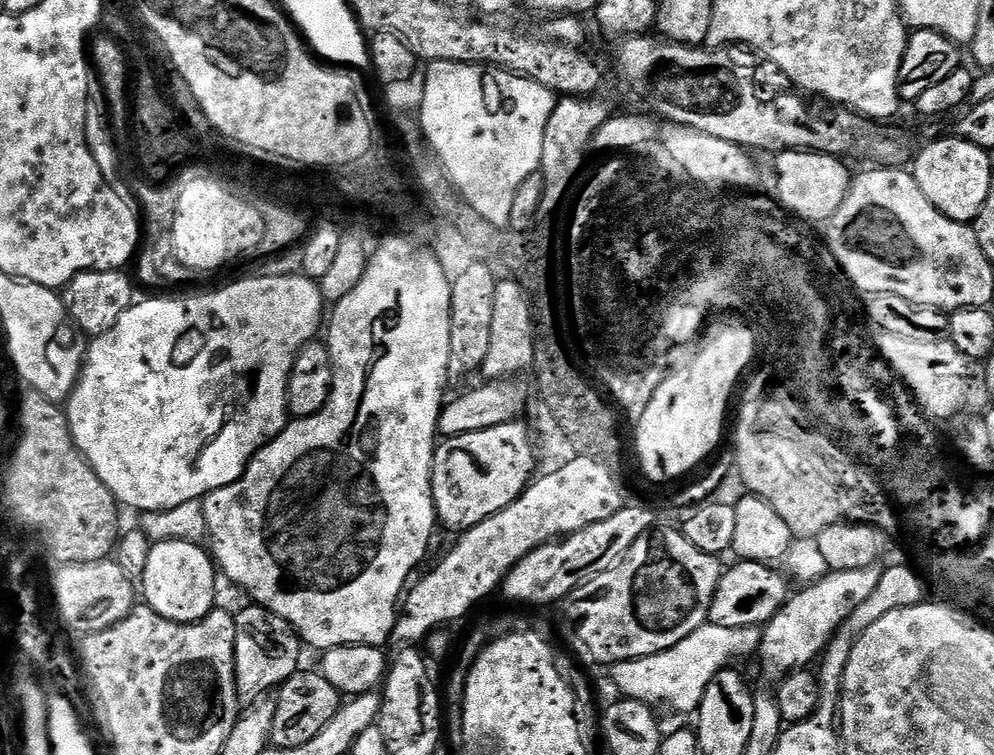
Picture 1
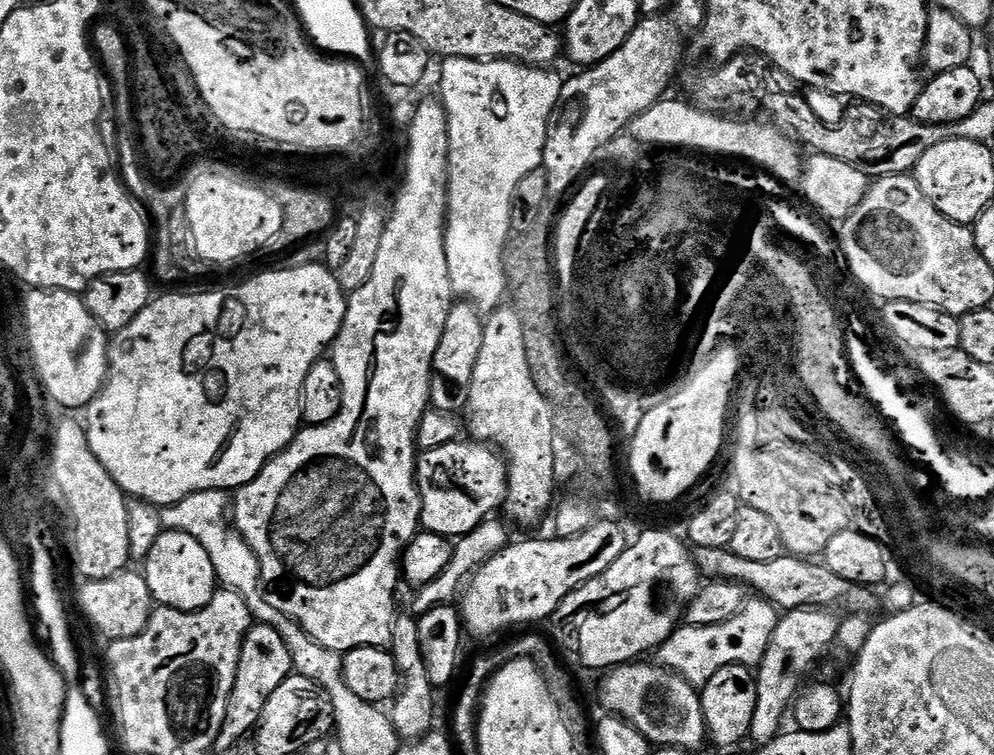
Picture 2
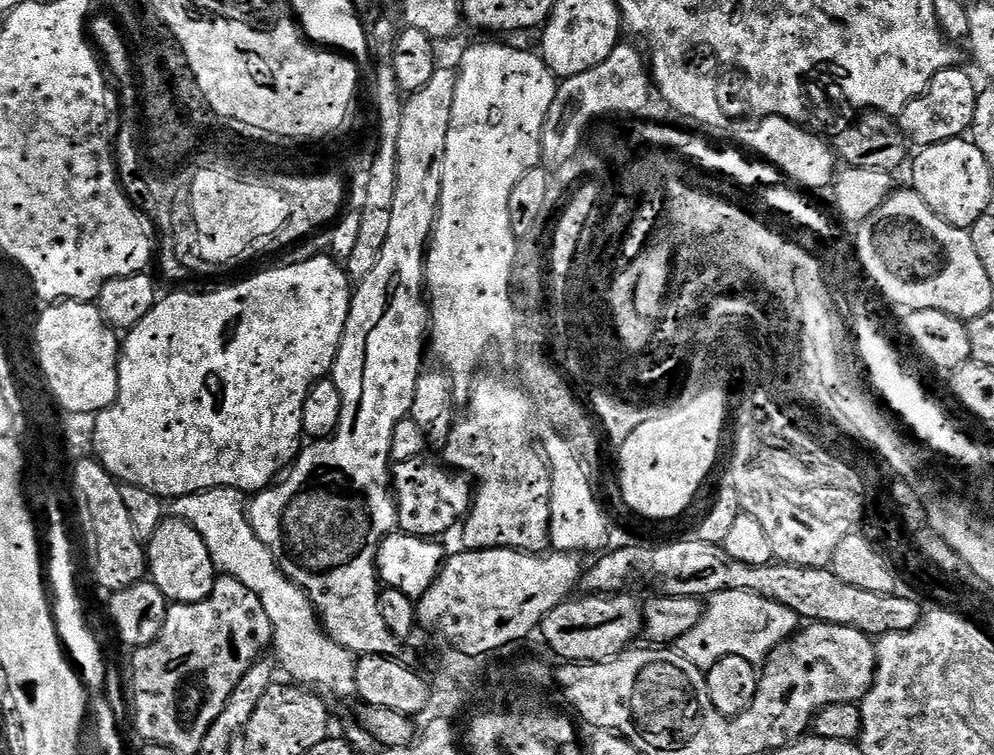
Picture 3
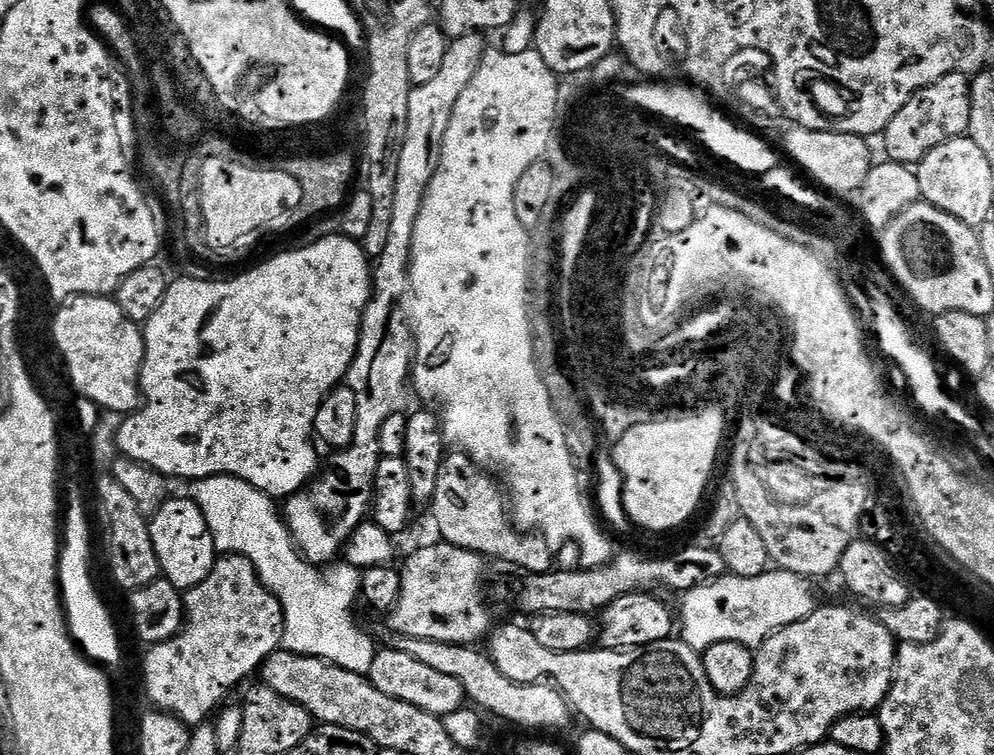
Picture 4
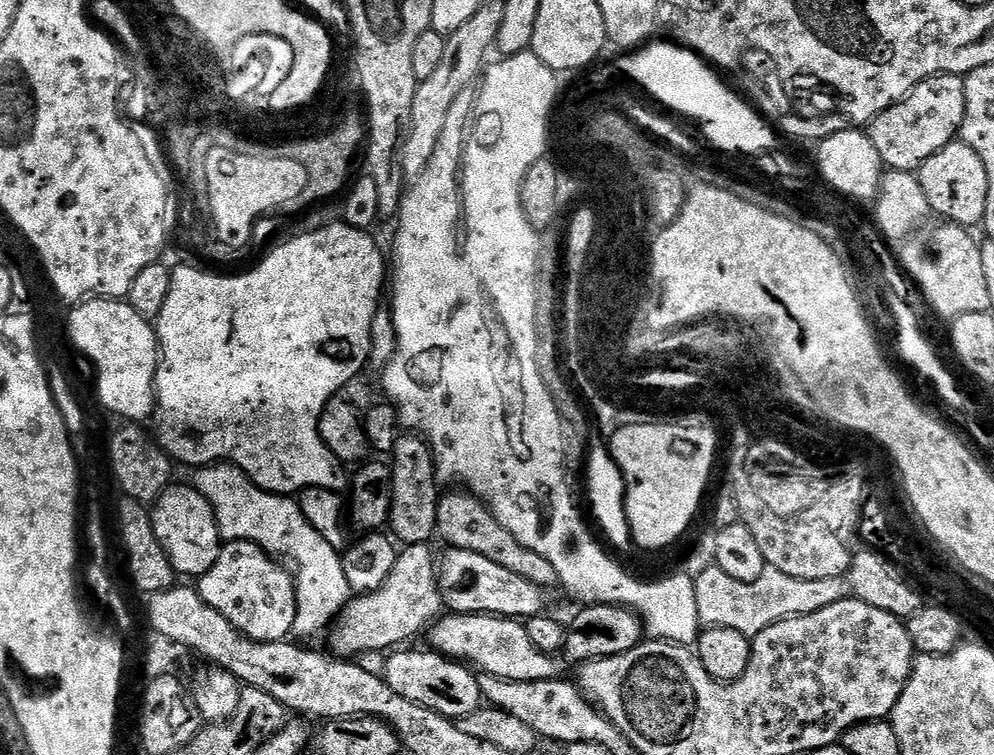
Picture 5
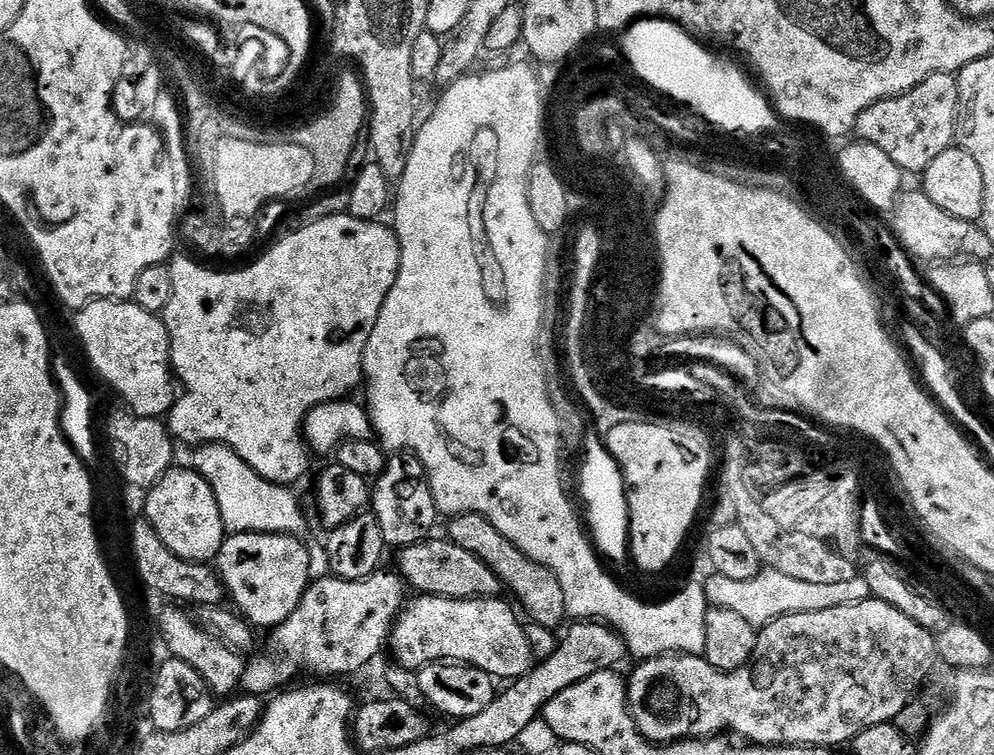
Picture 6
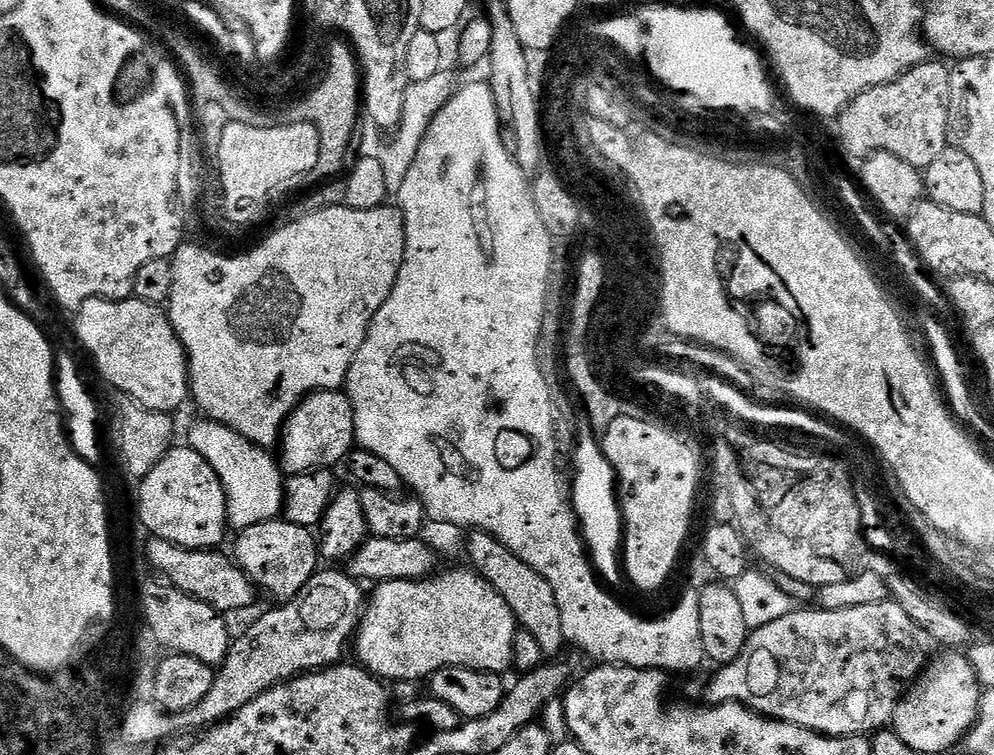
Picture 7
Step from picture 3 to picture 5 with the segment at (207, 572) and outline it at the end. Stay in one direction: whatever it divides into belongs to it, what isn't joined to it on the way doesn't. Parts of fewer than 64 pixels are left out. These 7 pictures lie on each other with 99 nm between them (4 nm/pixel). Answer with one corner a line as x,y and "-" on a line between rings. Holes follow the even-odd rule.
169,486
151,509
154,534
171,562
173,572
181,577
199,578
206,574
206,570
210,570
210,566
214,566
214,562
218,562
222,541
216,525
216,515
210,502
206,502
198,489
191,486
176,487

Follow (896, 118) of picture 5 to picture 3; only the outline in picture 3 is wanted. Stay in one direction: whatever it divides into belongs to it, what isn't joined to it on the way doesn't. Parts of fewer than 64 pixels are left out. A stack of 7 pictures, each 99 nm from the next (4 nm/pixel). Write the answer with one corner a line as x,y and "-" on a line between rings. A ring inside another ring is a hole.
957,66
934,74
928,89
918,94
900,111
900,129
904,131
904,137
917,149
929,148
938,142
961,139
971,129
978,87
972,81
971,74
963,72
962,69
963,67

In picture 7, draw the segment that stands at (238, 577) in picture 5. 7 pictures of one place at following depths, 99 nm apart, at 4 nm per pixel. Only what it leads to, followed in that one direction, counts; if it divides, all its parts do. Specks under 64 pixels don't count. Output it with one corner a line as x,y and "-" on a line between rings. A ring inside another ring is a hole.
283,518
258,522
249,528
239,529
236,540
234,559
240,569
252,579
257,589
269,592
273,601
287,602
310,582
310,578
318,570
316,563
321,563
322,557
318,547
317,537
313,529
294,526
294,522

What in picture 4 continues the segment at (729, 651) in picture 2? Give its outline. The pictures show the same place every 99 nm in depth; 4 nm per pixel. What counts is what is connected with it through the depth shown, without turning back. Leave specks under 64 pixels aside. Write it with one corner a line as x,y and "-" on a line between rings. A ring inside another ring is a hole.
769,570
758,574
754,578
742,578
725,574
714,582
694,586
694,590
683,593
679,597
680,612
678,608
678,636
686,646
690,646
701,654
714,642
738,642
750,649
757,649
764,639
772,636
780,628
790,626
794,622
802,622
802,618
810,618
818,607
816,596
812,593
811,579
799,576
793,572
783,570

